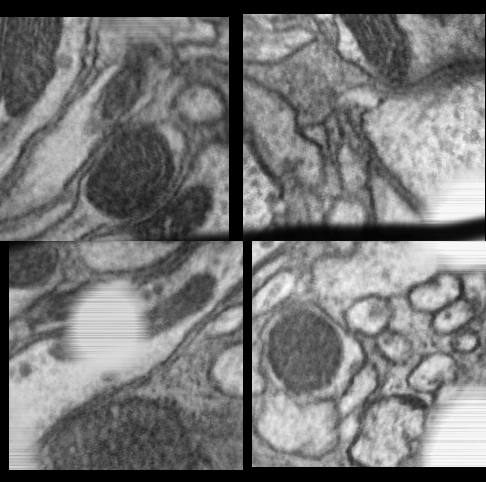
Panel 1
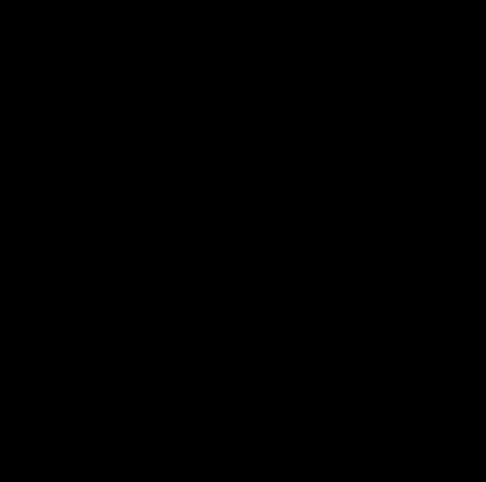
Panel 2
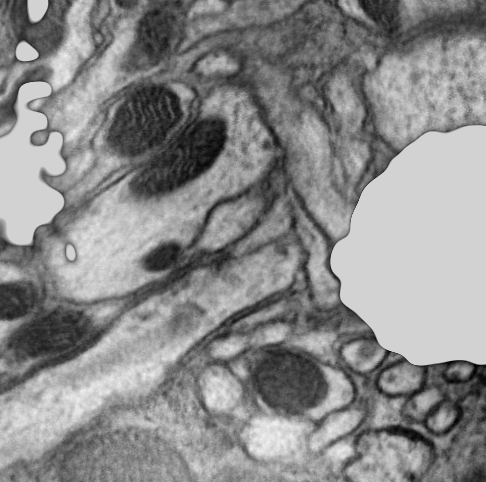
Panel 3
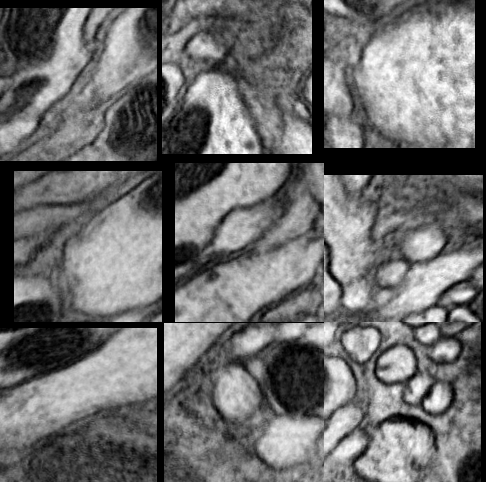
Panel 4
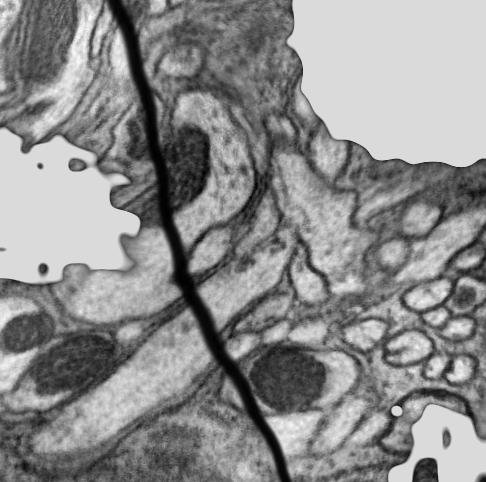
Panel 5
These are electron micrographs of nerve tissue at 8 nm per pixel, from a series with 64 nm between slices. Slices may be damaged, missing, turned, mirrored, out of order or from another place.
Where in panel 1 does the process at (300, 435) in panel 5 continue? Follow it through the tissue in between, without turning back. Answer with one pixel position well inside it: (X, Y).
(315, 432)

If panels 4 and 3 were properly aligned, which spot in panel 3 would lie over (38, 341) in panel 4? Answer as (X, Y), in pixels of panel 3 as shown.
(37, 329)

